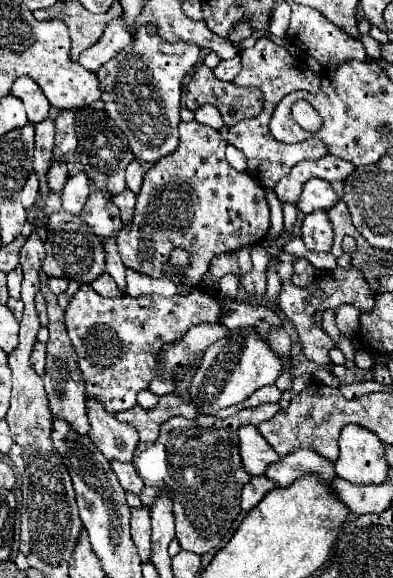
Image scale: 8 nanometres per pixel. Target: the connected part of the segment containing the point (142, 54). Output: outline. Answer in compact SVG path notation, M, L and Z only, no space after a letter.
M142 25L132 35L132 45L122 49L116 57L106 61L98 71L102 101L106 115L126 133L128 145L136 159L144 159L146 163L156 163L158 159L170 155L178 147L178 123L180 123L180 95L182 81L192 71L200 55L200 47L188 41L168 43L158 35L154 25Z

